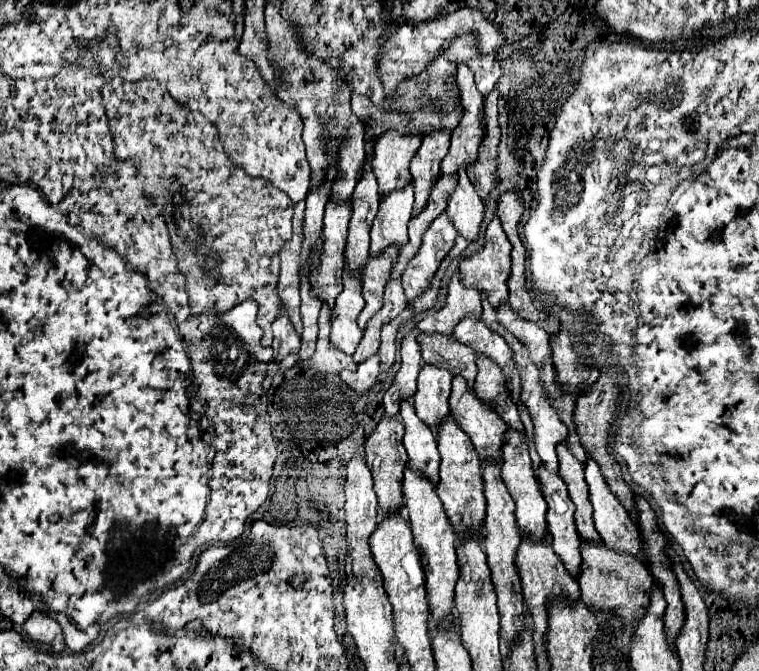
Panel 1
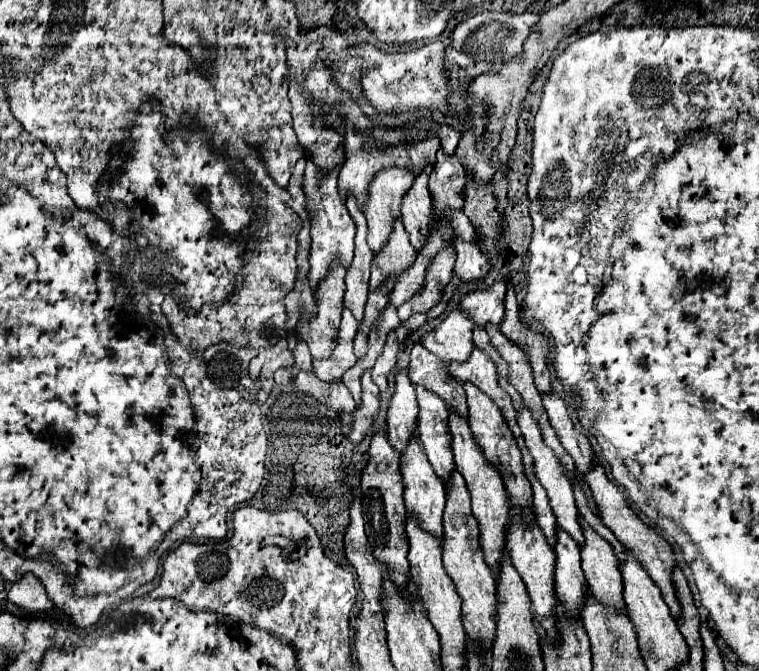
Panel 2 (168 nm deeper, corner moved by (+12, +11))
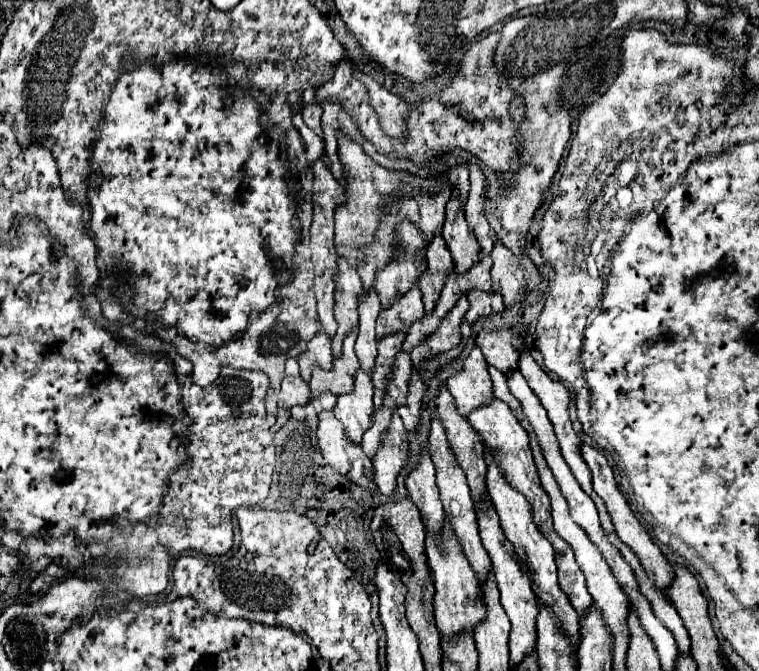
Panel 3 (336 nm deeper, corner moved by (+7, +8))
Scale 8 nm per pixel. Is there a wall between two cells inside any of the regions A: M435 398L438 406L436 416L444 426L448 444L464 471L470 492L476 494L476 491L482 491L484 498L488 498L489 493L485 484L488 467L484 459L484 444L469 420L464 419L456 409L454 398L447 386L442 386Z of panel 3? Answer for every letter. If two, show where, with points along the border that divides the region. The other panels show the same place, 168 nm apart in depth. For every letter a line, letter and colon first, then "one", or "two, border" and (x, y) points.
A: one

